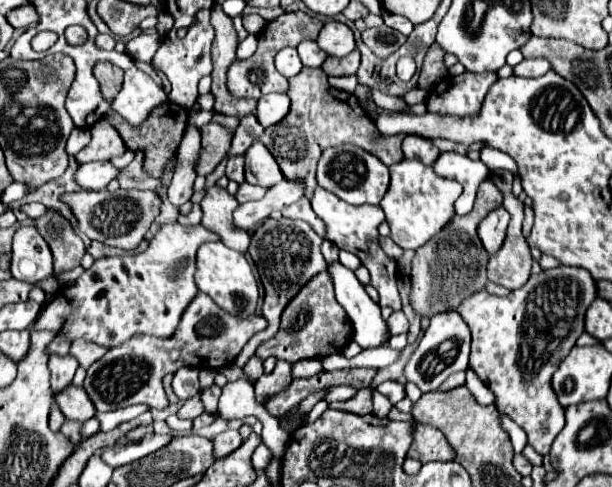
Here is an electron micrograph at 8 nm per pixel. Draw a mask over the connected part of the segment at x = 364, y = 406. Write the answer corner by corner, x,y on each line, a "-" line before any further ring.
363,388
363,390
359,390
359,392
357,392
357,396
355,396
355,398
351,398
349,402
335,402
335,408
337,408
337,410
343,410
343,412
357,414
357,416
371,414
371,412
373,412
371,390

